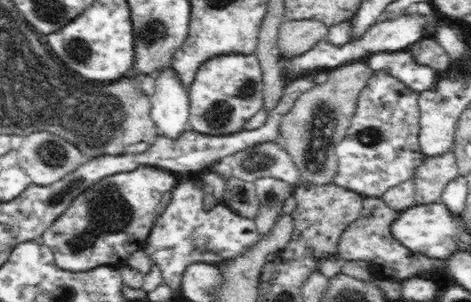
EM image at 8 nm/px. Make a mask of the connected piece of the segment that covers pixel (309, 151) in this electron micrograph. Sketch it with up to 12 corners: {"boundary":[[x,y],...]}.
{"boundary":[[326,69],[281,117],[277,136],[302,182],[325,185],[373,71]]}

